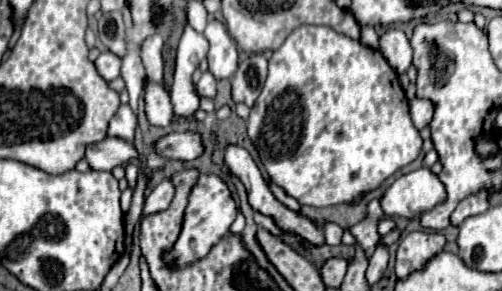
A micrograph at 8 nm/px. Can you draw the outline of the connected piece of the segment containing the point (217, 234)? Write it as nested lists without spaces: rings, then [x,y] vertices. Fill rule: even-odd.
[[[200,174],[198,184],[192,188],[192,194],[188,198],[188,208],[184,214],[182,232],[174,244],[174,250],[166,256],[166,262],[176,260],[176,264],[186,266],[186,264],[192,264],[192,262],[204,258],[212,250],[212,246],[222,236],[228,234],[228,228],[234,222],[236,214],[238,214],[238,208],[234,204],[228,184],[216,174]]]

